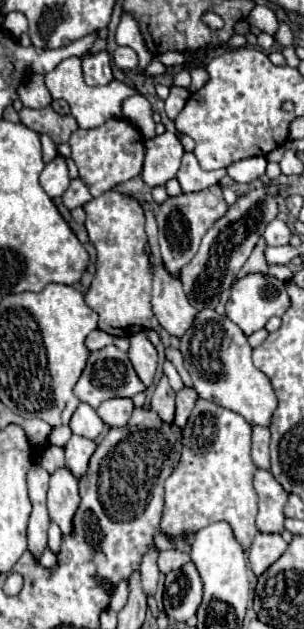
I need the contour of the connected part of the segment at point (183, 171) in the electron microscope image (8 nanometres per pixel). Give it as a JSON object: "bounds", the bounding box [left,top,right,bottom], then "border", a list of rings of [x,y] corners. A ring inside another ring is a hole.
{"bounds":[177,151,227,193],"border":[[[185,151],[177,179],[181,183],[181,189],[189,193],[189,191],[201,191],[205,187],[211,187],[211,185],[219,183],[221,177],[225,177],[225,175],[227,175],[225,169],[219,169],[219,171],[201,169],[199,163],[197,163],[197,157],[193,153]]]}

